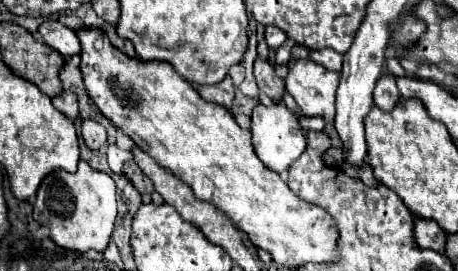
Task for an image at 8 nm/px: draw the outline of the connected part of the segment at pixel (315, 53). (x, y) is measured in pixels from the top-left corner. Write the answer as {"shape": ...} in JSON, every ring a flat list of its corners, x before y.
{"shape":[[325,48,322,50,311,50,310,58,318,64,322,64,324,68,330,68,334,72,340,72,342,70,343,54,338,54,338,52]]}

